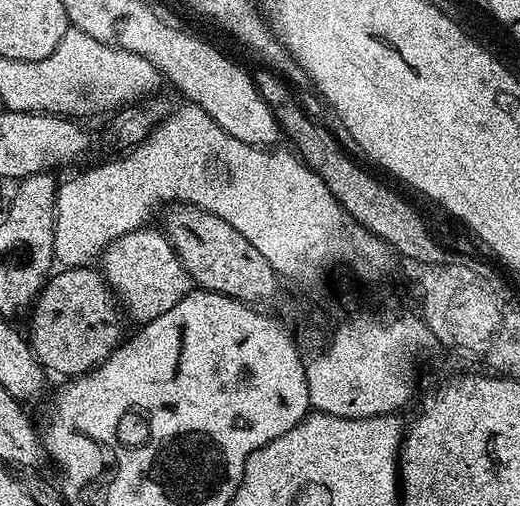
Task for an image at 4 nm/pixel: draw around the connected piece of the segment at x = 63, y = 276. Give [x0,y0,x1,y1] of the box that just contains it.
[29,267,125,379]

